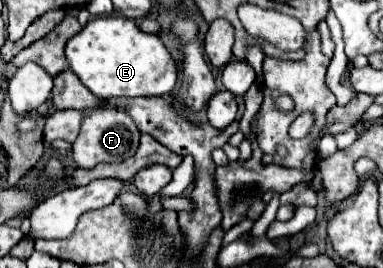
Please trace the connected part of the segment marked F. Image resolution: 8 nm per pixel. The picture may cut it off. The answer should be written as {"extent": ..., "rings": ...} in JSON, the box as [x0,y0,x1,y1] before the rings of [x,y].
{"extent":[73,108,141,168],"rings":[[[97,108],[83,118],[81,132],[73,142],[73,160],[79,168],[93,168],[101,162],[123,162],[131,158],[139,146],[141,132],[125,110],[119,108]]]}

